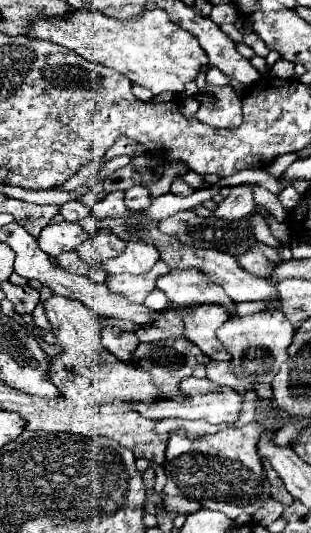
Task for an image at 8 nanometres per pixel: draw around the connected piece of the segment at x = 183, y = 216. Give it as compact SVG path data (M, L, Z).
M180 211L168 219L160 221L160 231L168 233L172 237L178 237L184 245L192 245L192 247L202 247L202 249L220 249L224 253L230 253L234 257L244 255L250 247L254 247L258 243L254 229L250 225L250 217L242 217L242 219L218 219L214 215L208 217L198 217L194 211Z

